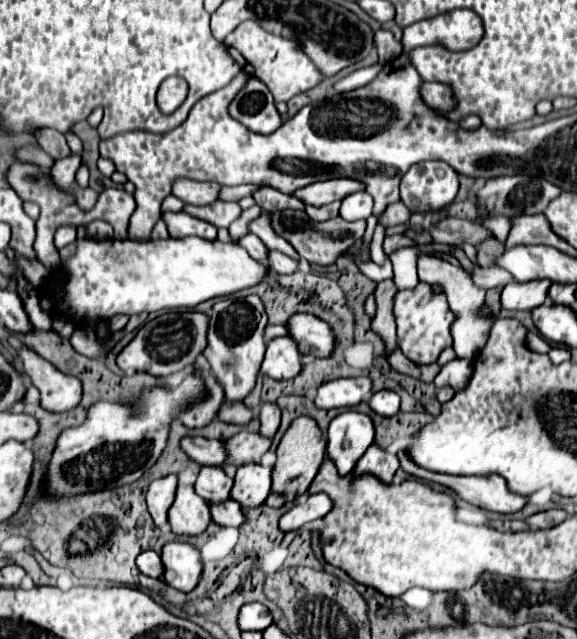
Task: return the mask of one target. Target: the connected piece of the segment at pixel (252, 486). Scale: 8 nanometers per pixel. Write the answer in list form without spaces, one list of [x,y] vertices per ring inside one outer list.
[[[246,463],[238,467],[230,495],[242,507],[262,505],[270,493],[270,485],[272,485],[272,467],[264,467],[260,463]]]

